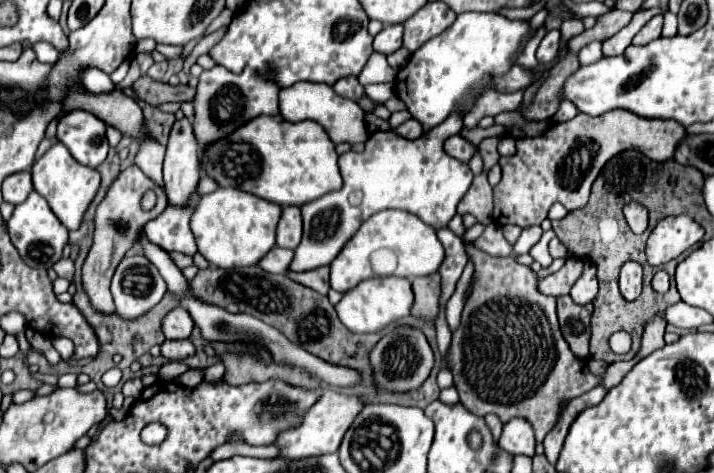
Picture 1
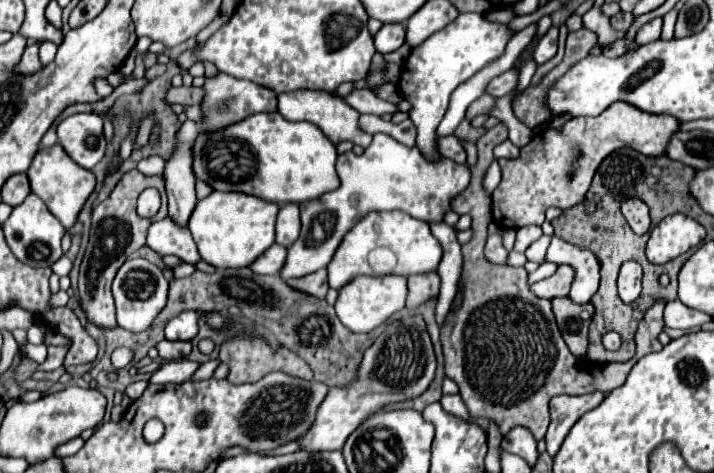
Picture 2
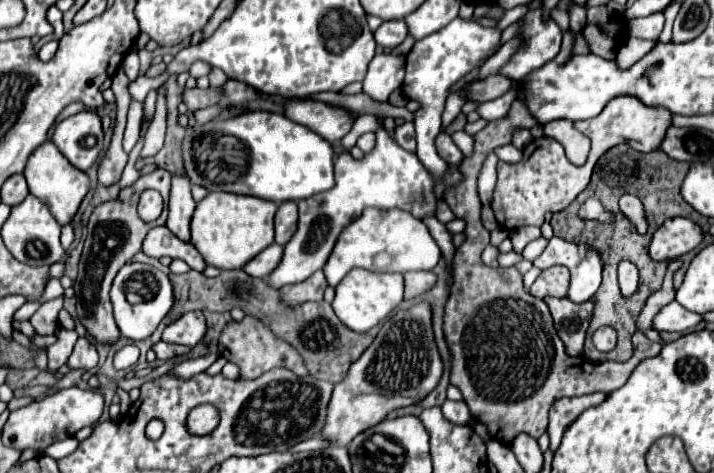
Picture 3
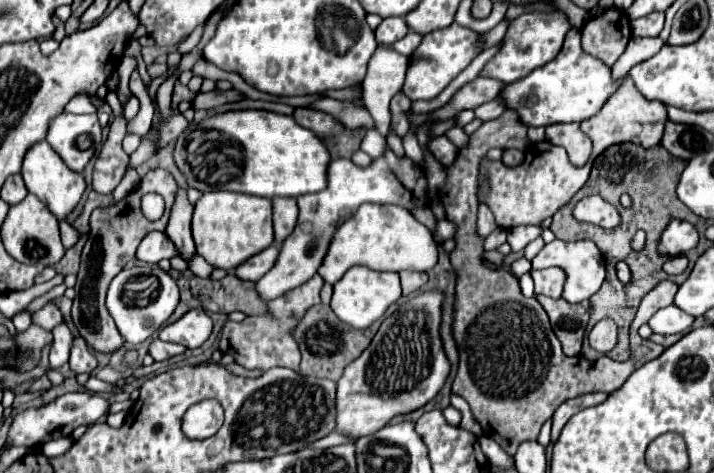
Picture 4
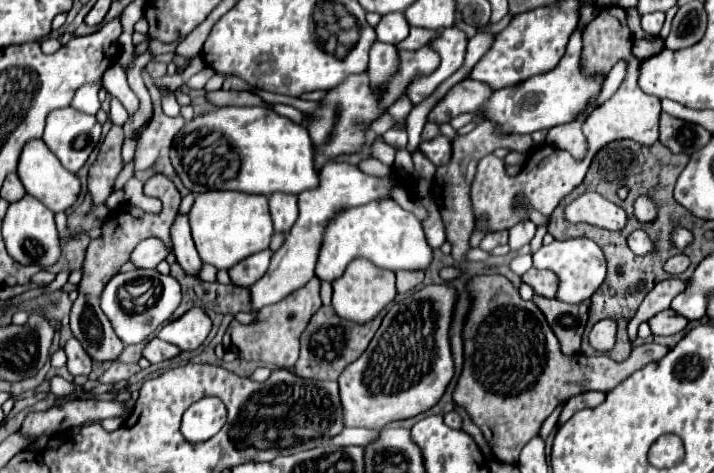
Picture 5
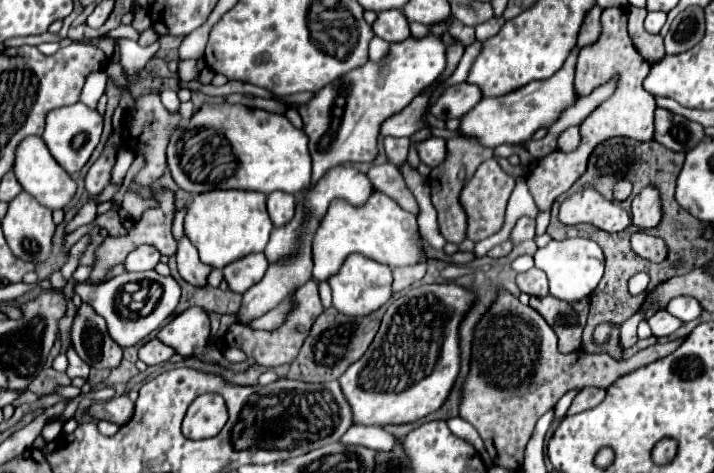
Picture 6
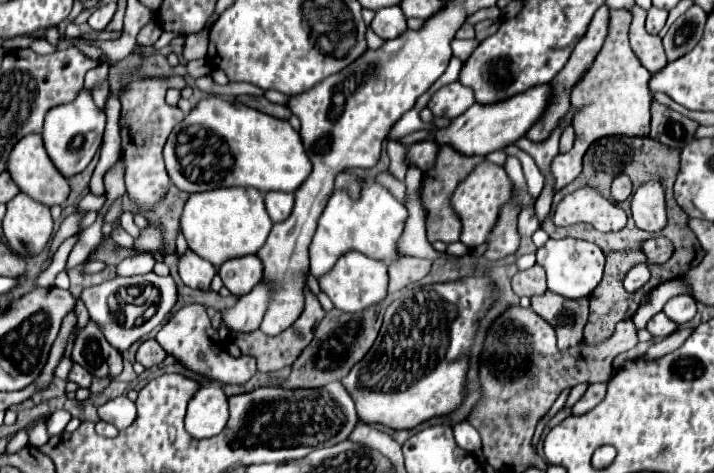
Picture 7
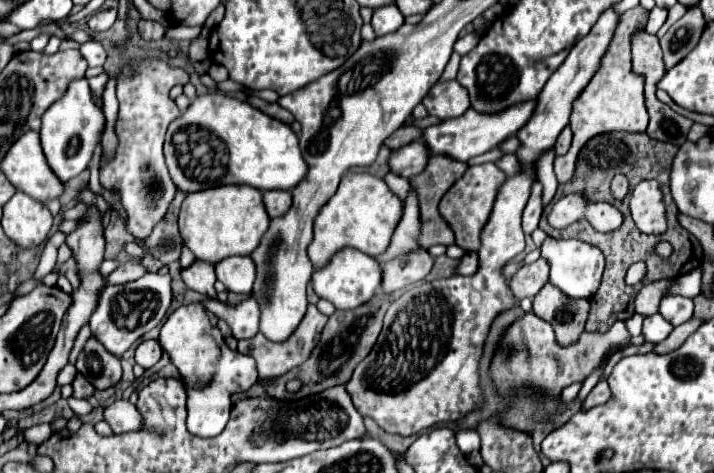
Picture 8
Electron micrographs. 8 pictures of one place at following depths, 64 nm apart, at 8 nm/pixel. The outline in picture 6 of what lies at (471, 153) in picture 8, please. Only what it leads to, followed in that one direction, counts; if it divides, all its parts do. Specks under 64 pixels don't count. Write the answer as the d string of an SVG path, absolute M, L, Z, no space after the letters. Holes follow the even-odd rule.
M578 48L572 50L566 64L548 80L530 82L524 88L510 92L508 96L498 98L484 98L480 100L470 112L460 118L458 132L462 138L476 138L478 144L486 148L496 148L502 144L522 144L524 140L532 138L538 128L548 128L556 122L560 112L576 102L574 92L574 68L576 68Z

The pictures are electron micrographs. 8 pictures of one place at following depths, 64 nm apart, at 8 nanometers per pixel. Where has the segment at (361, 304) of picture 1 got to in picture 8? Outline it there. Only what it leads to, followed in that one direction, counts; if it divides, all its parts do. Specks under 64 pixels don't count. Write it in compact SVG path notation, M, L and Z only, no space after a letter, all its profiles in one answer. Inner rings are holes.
M356 248L338 250L324 268L312 274L312 288L318 294L318 298L332 302L338 310L352 310L368 302L380 288L380 282L382 282L382 266L364 252L358 252Z

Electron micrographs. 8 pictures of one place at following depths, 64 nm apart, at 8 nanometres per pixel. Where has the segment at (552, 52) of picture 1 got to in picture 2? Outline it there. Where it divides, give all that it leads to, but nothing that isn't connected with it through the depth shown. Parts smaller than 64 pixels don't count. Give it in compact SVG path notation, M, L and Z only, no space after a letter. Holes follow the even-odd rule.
M550 26L550 30L536 42L534 50L532 50L532 58L534 62L540 66L548 60L552 60L558 52L558 28Z

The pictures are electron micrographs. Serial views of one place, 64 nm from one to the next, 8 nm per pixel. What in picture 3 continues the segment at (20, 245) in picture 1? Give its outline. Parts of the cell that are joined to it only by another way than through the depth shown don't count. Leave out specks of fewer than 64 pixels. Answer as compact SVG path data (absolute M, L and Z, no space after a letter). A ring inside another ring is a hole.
M28 194L24 202L12 208L8 220L2 226L2 240L10 254L28 266L52 266L54 262L60 262L66 254L60 246L60 224L50 214L46 204L42 204L32 194Z

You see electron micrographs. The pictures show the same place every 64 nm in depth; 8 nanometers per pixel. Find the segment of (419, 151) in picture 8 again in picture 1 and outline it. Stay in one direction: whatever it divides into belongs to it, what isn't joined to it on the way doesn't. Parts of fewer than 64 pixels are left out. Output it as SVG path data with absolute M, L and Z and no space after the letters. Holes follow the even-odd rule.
M456 134L444 142L444 152L448 152L448 156L454 156L460 162L468 162L472 158L472 154L476 152L476 146L470 144L468 140L464 140L460 134Z

